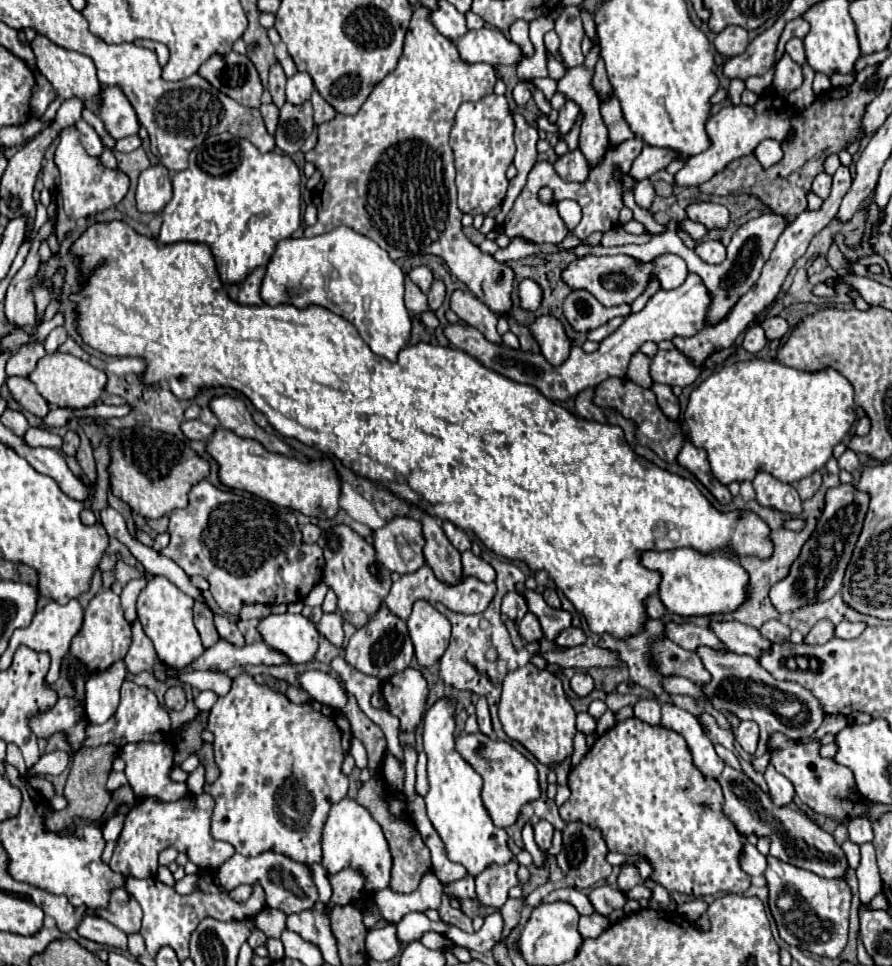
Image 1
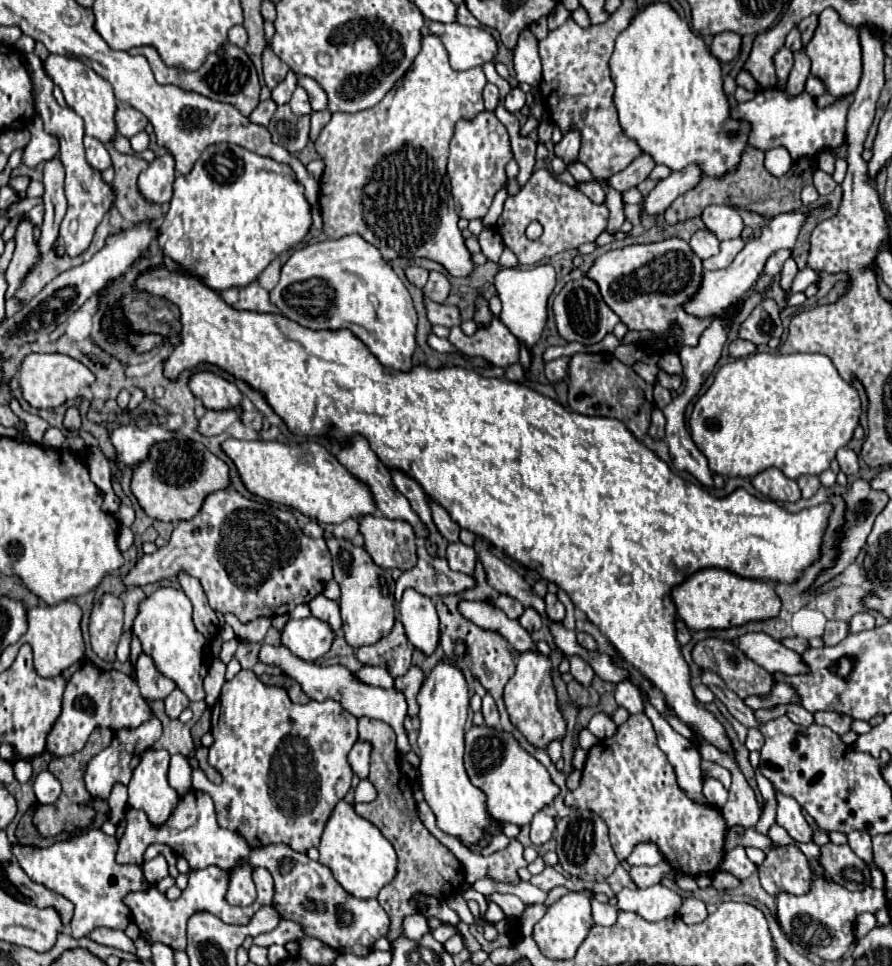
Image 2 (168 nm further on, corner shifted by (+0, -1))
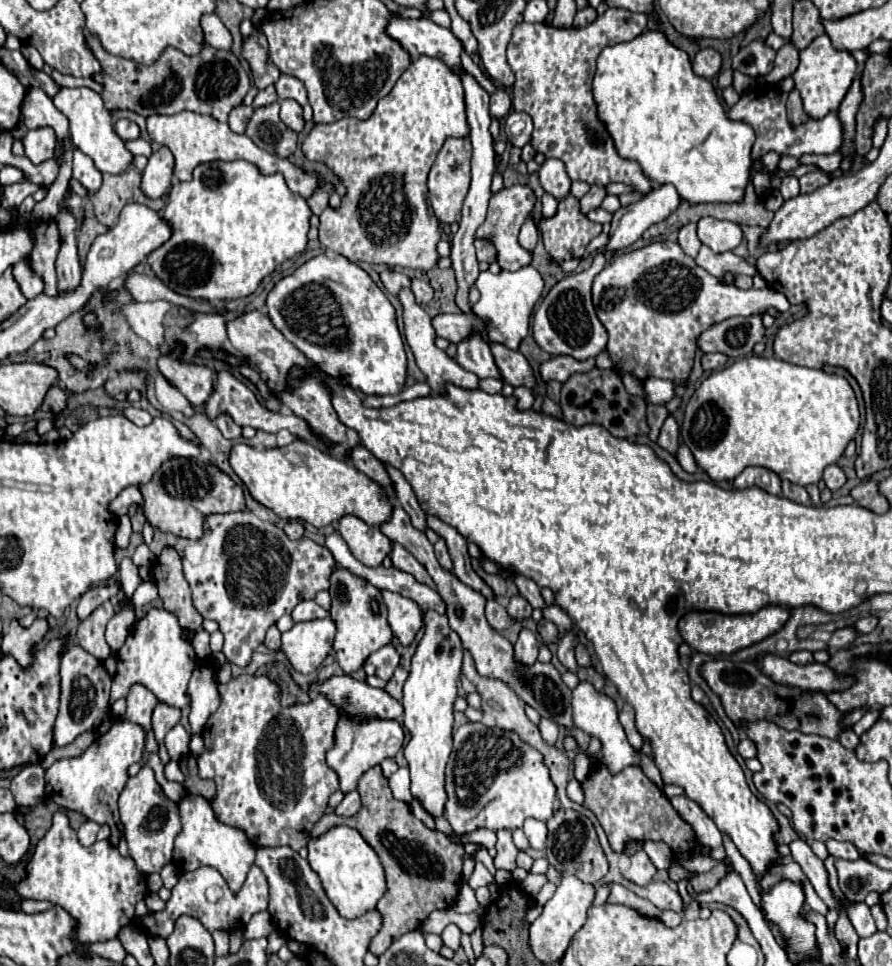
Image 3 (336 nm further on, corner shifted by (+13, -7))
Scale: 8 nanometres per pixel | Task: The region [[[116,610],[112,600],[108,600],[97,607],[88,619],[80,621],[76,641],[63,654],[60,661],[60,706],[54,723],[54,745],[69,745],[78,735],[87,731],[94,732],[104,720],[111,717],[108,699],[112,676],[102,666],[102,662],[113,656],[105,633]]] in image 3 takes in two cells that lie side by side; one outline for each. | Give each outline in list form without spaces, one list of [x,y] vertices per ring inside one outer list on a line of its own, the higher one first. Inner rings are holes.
[[[112,600],[103,602],[97,607],[88,619],[80,621],[77,629],[76,641],[79,645],[103,662],[113,656],[111,647],[106,641],[106,626],[109,620],[116,614],[117,607],[114,607]]]
[[[74,641],[60,661],[60,706],[54,723],[54,745],[69,745],[78,735],[94,732],[104,720],[111,717],[108,706],[111,687],[112,676],[102,662]]]

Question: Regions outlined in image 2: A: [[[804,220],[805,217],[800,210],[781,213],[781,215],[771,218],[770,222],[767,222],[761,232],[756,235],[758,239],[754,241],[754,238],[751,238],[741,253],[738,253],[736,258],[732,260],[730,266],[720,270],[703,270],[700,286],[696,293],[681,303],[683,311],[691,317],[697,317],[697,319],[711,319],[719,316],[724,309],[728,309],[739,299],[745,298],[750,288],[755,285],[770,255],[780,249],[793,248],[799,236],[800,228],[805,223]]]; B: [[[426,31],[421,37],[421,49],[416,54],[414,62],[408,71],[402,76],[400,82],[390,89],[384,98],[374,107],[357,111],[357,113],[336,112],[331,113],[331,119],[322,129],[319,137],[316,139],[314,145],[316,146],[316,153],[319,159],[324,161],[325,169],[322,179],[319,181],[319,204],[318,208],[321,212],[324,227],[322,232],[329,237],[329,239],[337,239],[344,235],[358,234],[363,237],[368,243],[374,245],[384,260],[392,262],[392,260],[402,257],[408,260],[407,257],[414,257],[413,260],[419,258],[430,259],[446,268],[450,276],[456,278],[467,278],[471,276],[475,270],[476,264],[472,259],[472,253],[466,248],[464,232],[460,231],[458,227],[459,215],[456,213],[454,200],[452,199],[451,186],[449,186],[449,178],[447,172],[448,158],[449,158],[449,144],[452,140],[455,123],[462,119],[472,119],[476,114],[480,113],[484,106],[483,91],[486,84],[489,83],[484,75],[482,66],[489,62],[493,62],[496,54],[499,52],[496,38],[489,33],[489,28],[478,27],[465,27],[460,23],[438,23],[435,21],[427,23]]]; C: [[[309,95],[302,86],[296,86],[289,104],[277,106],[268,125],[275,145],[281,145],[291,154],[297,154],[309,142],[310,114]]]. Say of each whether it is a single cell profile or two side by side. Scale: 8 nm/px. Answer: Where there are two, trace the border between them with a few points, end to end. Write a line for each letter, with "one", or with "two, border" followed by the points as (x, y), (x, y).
A: one
B: two, border (426, 31), (439, 38), (447, 53), (449, 64), (454, 69), (481, 66)
C: two, border (289, 103), (290, 109), (295, 114), (299, 116), (301, 114), (309, 114)

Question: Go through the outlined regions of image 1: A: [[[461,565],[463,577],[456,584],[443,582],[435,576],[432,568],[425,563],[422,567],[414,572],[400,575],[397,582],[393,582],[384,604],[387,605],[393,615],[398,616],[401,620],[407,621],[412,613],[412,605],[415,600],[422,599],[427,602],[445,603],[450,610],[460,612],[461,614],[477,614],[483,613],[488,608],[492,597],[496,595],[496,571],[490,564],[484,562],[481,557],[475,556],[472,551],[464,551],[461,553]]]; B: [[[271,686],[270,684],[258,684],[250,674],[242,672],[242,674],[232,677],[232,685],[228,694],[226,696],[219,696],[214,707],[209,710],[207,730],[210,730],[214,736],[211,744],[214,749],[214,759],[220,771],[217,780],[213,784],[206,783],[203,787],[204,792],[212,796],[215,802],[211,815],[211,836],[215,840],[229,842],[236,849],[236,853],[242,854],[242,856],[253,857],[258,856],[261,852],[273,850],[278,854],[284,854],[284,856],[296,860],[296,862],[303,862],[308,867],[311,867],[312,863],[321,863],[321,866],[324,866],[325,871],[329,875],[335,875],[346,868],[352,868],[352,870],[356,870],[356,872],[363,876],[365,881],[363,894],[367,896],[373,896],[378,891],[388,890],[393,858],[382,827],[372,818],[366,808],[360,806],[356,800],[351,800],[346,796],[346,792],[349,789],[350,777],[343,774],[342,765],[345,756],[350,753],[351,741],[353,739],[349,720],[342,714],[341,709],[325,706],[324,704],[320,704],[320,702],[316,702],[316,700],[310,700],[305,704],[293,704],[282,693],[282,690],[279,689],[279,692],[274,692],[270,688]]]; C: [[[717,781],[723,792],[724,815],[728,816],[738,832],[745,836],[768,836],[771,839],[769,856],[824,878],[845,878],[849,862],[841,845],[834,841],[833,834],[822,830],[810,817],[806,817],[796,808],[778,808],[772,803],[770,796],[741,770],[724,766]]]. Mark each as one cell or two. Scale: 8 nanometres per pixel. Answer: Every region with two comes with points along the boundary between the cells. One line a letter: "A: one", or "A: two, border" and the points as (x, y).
A: two, border (463, 577), (469, 575), (475, 576), (484, 582), (494, 582)
B: two, border (346, 797), (336, 801), (328, 810), (320, 838), (321, 862)
C: one

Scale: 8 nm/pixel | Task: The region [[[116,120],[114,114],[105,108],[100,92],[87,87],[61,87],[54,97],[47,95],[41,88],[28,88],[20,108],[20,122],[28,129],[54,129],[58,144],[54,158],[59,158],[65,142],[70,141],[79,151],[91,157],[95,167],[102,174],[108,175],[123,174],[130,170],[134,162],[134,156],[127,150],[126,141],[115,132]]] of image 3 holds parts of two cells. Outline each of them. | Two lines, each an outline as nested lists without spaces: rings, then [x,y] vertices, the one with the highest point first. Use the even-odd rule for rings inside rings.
[[[61,87],[58,94],[52,98],[55,107],[67,117],[69,122],[70,142],[87,157],[91,157],[95,167],[102,174],[119,175],[130,170],[133,166],[134,156],[115,132],[116,118],[112,112],[107,111],[101,100],[100,92],[91,88]]]
[[[28,88],[20,108],[20,122],[32,130],[41,127],[52,127],[57,136],[54,158],[58,159],[65,142],[70,140],[67,117],[55,107],[52,96],[41,88]]]

